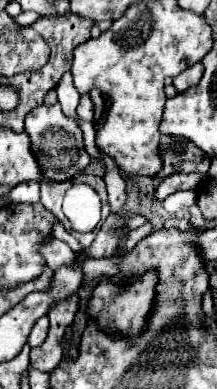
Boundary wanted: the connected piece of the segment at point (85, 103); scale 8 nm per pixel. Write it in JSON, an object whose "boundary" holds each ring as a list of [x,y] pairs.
{"boundary":[[[82,94],[80,96],[80,104],[78,104],[78,116],[80,120],[92,120],[92,106],[90,106],[90,96]]]}

